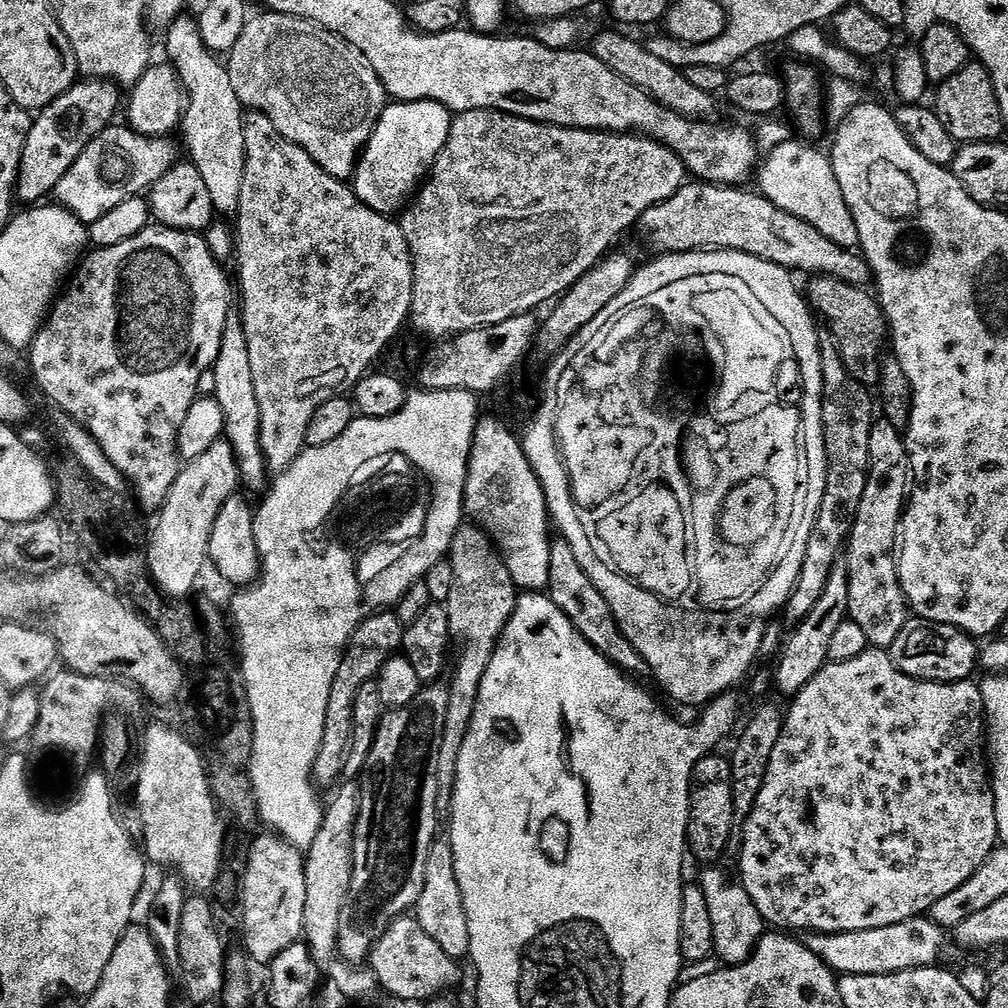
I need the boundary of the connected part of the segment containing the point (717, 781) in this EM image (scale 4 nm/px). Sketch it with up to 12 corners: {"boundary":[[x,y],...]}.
{"boundary":[[731,759],[694,766],[687,851],[704,866],[737,823]]}

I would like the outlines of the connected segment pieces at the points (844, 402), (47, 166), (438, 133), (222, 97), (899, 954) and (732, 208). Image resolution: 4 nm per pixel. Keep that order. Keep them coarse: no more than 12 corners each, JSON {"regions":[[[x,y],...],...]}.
{"regions":[[[820,333],[828,473],[797,584],[792,626],[841,559],[868,481],[874,396]],[[103,78],[39,109],[15,199],[36,206],[121,111]],[[389,103],[356,161],[356,197],[399,213],[446,146],[453,113]],[[191,15],[166,29],[187,159],[238,210],[246,109]],[[917,918],[812,934],[840,976],[939,965],[945,929]],[[685,183],[638,229],[656,254],[741,252],[869,283],[868,262],[759,191]]]}

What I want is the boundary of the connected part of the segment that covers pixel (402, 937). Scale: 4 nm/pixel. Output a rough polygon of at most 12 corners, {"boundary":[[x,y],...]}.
{"boundary":[[405,914],[376,939],[370,971],[396,1000],[435,1000],[460,968]]}

